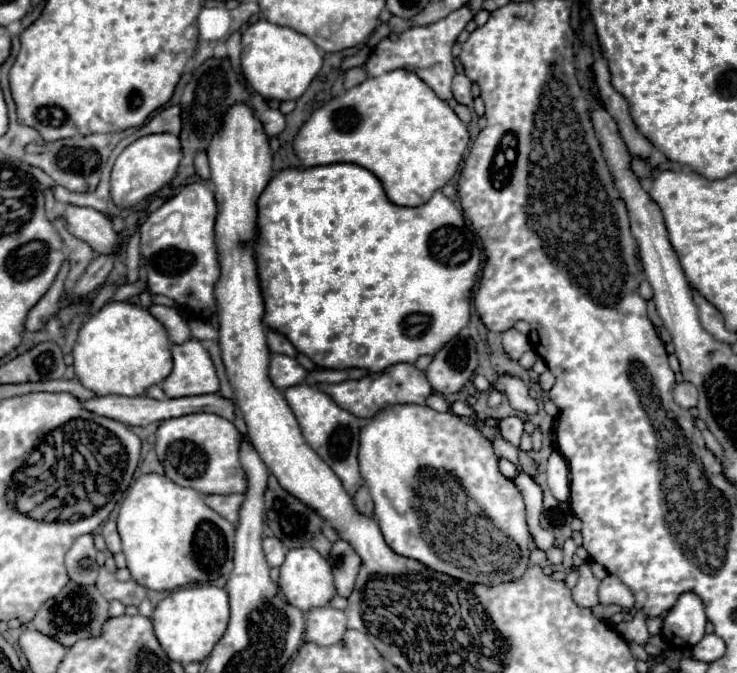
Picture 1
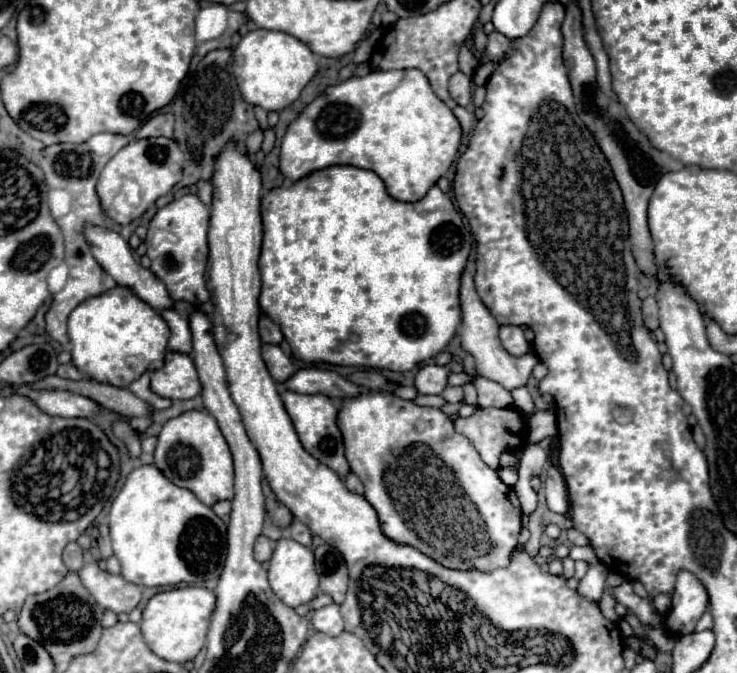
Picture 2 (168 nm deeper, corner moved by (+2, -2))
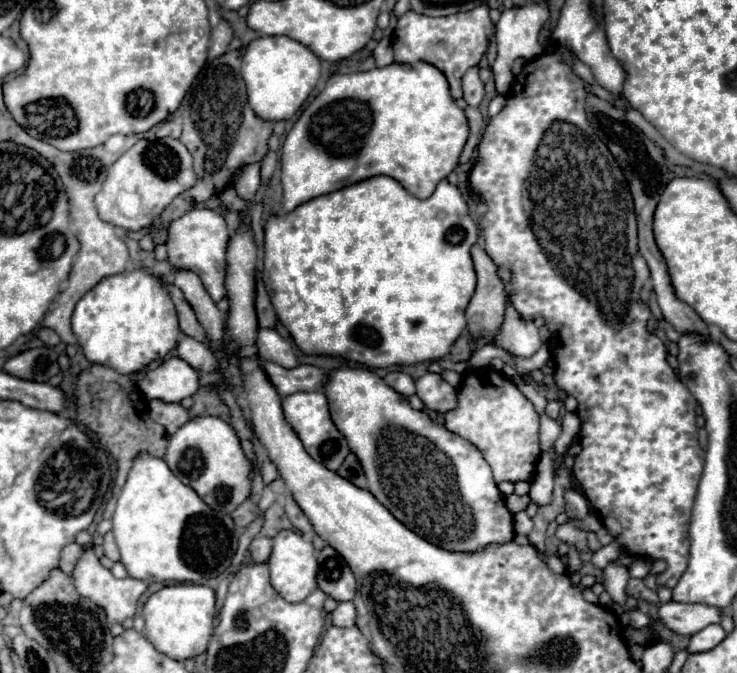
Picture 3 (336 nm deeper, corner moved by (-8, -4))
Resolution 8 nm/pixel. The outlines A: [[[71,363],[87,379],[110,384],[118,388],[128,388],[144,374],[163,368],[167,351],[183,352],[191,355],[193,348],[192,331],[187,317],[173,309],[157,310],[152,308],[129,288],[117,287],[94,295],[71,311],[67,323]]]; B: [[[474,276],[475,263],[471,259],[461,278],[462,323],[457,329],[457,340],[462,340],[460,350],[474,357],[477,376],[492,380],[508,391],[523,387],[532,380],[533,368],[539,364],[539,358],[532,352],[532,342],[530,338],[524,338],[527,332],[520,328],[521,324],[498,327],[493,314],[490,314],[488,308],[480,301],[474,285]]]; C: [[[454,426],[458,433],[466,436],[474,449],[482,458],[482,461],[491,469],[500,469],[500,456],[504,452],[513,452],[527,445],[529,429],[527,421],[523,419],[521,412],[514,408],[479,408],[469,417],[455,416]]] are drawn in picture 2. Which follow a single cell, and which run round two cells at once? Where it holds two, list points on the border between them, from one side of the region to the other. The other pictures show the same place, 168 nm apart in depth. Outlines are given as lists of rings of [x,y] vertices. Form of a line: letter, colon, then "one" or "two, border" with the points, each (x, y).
A: two, border (159, 311), (159, 315), (164, 320), (170, 333), (167, 340), (168, 349)
B: two, border (499, 327), (499, 342), (511, 354), (519, 356), (531, 352)
C: one

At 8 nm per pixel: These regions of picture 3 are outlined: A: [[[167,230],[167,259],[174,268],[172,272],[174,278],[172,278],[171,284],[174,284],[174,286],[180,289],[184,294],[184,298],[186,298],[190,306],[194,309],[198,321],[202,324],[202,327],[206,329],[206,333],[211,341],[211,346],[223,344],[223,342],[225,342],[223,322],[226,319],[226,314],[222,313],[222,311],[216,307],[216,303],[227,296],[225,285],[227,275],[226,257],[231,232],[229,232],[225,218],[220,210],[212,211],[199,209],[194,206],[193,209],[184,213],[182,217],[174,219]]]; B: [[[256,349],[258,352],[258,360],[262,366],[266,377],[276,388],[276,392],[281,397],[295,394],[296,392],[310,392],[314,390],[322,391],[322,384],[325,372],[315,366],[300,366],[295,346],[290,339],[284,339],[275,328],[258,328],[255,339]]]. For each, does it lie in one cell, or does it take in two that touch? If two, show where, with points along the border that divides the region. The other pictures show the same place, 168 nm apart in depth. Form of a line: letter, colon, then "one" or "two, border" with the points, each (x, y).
A: two, border (174, 269), (184, 268), (192, 270), (201, 280), (205, 291), (215, 303)
B: two, border (259, 358), (268, 359), (286, 368), (298, 365)

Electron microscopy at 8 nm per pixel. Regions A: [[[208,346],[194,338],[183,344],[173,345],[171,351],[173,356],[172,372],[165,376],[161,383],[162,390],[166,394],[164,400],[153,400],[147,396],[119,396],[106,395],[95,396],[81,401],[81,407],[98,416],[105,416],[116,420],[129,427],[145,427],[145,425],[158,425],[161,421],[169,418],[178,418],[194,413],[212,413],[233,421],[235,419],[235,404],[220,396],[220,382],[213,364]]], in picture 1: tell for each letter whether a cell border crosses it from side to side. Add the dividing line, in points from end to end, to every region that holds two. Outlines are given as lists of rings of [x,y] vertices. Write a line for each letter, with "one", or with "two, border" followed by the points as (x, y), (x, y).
A: two, border (217, 393), (192, 395), (167, 397)

